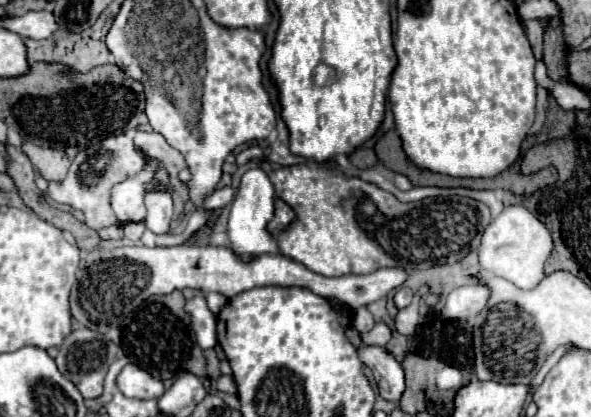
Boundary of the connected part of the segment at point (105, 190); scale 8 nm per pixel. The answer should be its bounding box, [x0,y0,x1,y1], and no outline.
[47,134,145,230]

